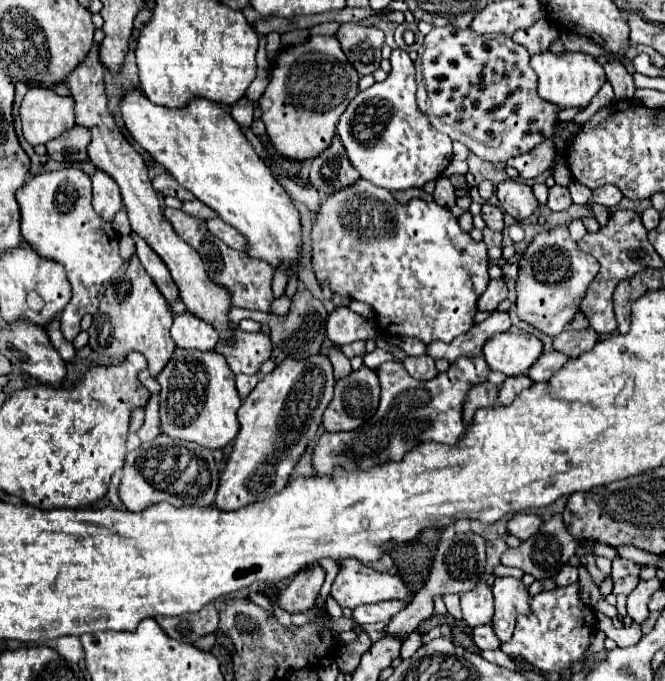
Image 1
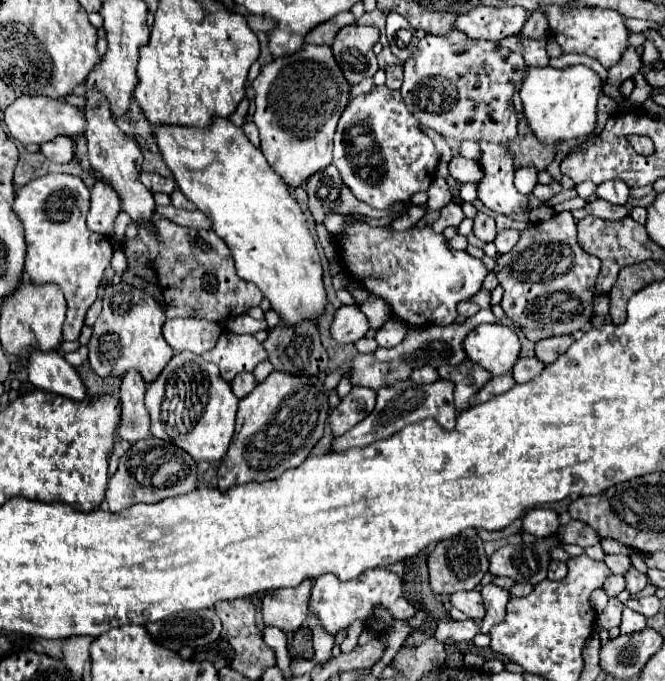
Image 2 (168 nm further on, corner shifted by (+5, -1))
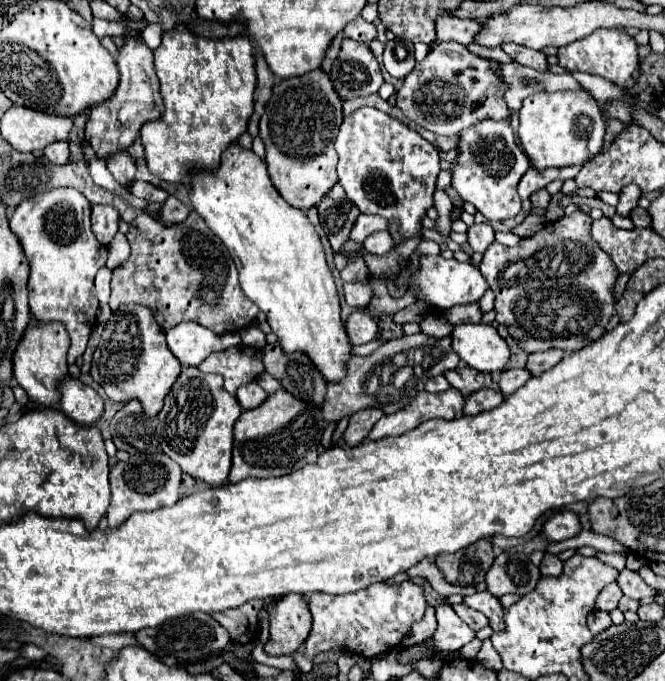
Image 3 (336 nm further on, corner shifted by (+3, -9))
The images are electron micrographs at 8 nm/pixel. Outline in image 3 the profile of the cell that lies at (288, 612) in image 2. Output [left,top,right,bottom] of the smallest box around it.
[264,595,310,655]

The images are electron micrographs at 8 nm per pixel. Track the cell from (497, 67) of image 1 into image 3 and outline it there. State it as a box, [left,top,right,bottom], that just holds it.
[396,43,508,135]

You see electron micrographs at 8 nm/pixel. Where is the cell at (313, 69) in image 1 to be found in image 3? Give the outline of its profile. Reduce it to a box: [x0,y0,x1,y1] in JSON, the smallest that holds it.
[260,69,344,211]

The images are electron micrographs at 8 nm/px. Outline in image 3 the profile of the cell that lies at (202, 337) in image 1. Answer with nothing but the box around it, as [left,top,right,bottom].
[166,321,242,367]

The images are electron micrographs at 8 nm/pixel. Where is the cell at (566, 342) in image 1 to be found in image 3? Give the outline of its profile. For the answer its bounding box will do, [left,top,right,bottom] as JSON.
[526,349,562,375]

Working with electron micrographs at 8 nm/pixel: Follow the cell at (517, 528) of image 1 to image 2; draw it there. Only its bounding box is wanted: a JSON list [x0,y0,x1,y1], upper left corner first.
[522,509,558,537]

